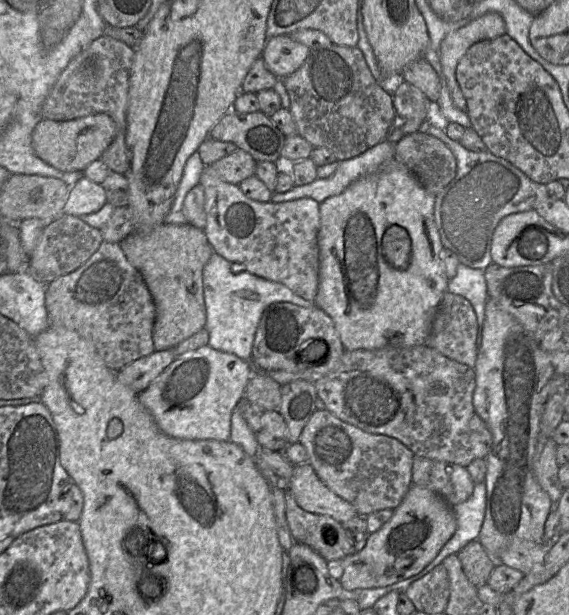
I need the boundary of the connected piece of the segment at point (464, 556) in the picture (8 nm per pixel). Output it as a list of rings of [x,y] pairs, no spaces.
[[[478,540],[466,544],[457,553],[457,556],[471,584],[477,588],[487,584],[490,573],[495,567],[494,561]]]

